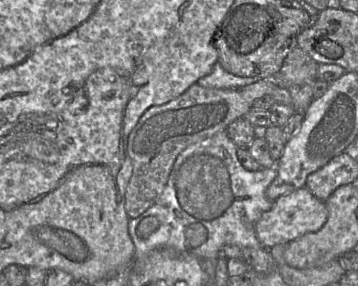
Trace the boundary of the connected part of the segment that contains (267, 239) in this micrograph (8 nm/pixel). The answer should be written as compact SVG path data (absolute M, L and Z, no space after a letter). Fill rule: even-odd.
M306 187L278 197L272 208L264 212L255 224L255 232L261 246L265 249L278 244L288 244L307 234L320 230L328 217L325 202L317 199Z

